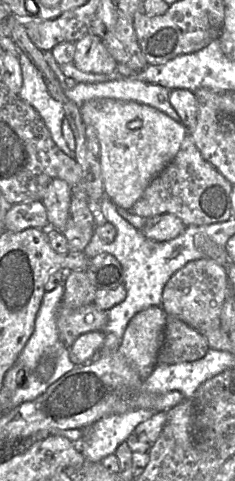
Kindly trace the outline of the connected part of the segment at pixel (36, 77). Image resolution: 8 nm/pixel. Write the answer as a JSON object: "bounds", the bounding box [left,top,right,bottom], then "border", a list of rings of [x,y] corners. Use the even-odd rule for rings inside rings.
{"bounds":[18,53,75,158],"border":[[[20,53],[18,60],[23,78],[18,96],[40,114],[53,141],[62,152],[75,158],[75,153],[69,149],[62,135],[62,121],[65,118],[63,105],[49,94],[41,73],[29,57]]]}

